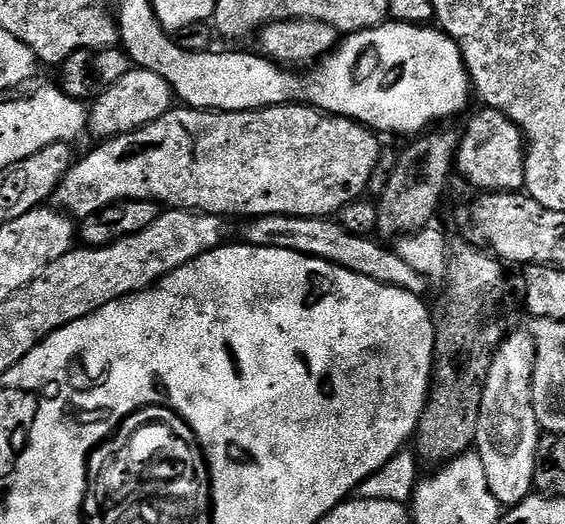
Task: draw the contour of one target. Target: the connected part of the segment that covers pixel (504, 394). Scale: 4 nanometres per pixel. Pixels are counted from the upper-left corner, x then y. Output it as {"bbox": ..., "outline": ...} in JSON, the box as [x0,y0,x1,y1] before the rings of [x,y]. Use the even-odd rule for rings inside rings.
{"bbox":[474,331,540,506],"outline":[[[525,331],[522,332],[514,332],[511,336],[509,333],[494,356],[480,402],[480,422],[476,426],[476,438],[474,439],[480,462],[484,462],[484,478],[488,478],[488,490],[492,490],[498,503],[503,506],[516,505],[535,491],[534,471],[540,439],[538,419],[532,402],[532,374],[534,373],[536,350],[534,349],[534,337]]]}

